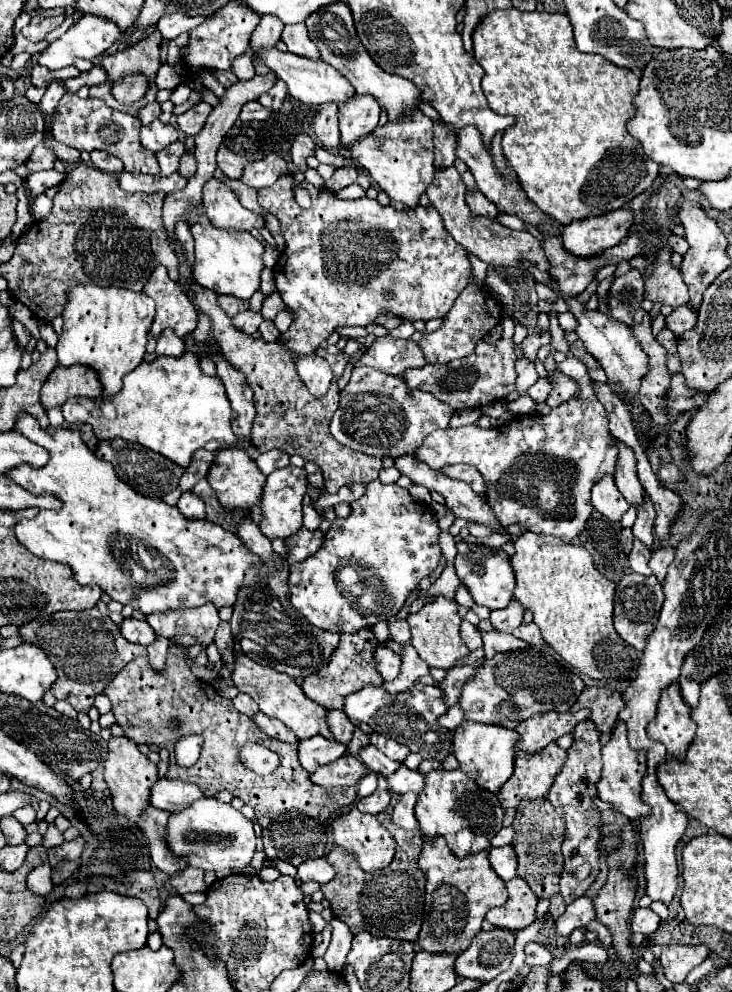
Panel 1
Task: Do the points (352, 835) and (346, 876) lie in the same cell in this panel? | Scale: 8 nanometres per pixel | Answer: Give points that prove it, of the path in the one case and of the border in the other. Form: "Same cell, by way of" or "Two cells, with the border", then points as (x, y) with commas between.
Two cells, with the border (335, 844), (340, 845), (342, 850), (354, 854), (363, 871), (377, 872), (388, 867), (396, 853), (396, 841), (393, 831)

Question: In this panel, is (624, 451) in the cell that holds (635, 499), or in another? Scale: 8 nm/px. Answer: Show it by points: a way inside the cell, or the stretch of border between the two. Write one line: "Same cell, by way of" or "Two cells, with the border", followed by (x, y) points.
Same cell, by way of (629, 475)

